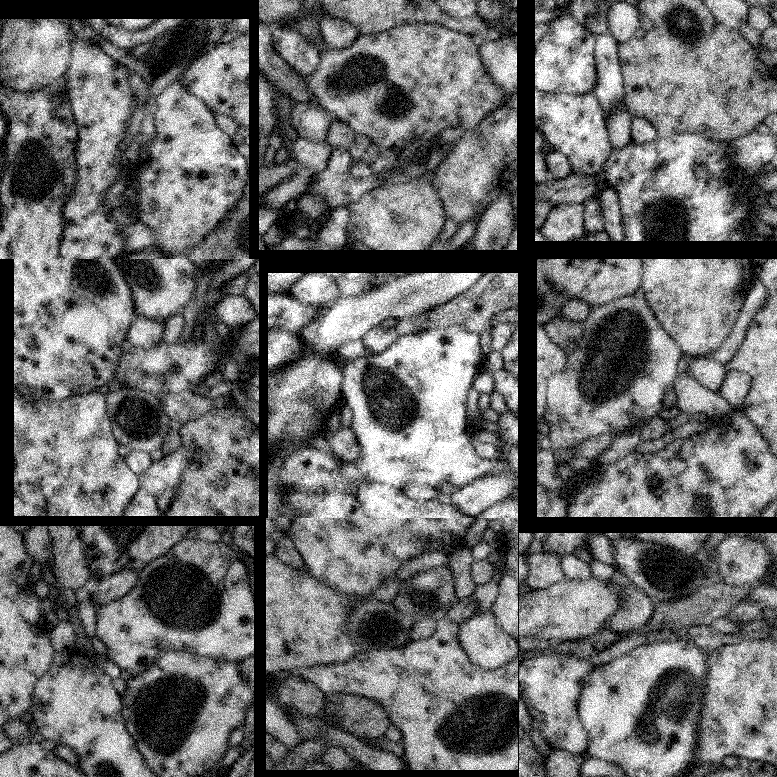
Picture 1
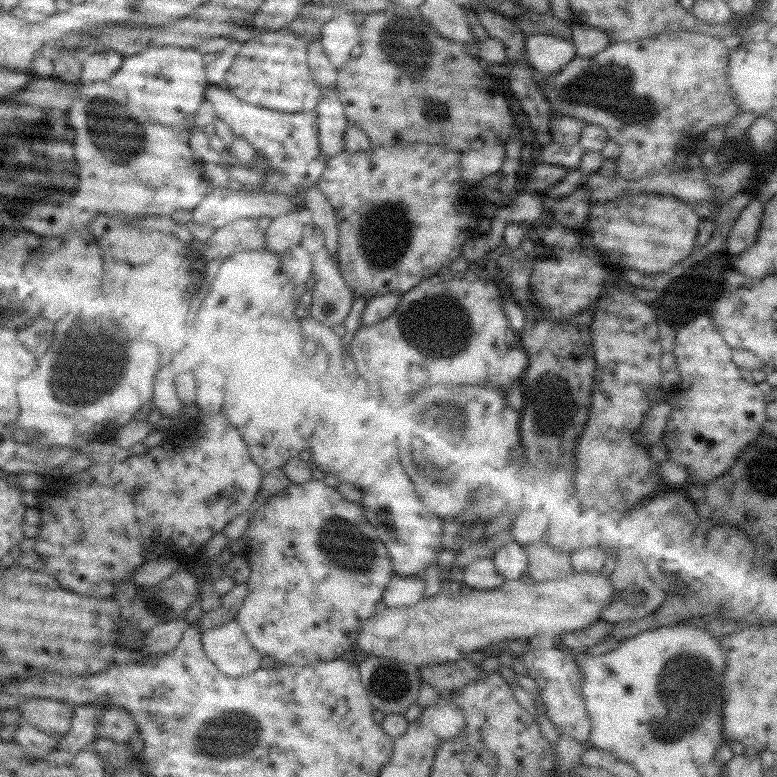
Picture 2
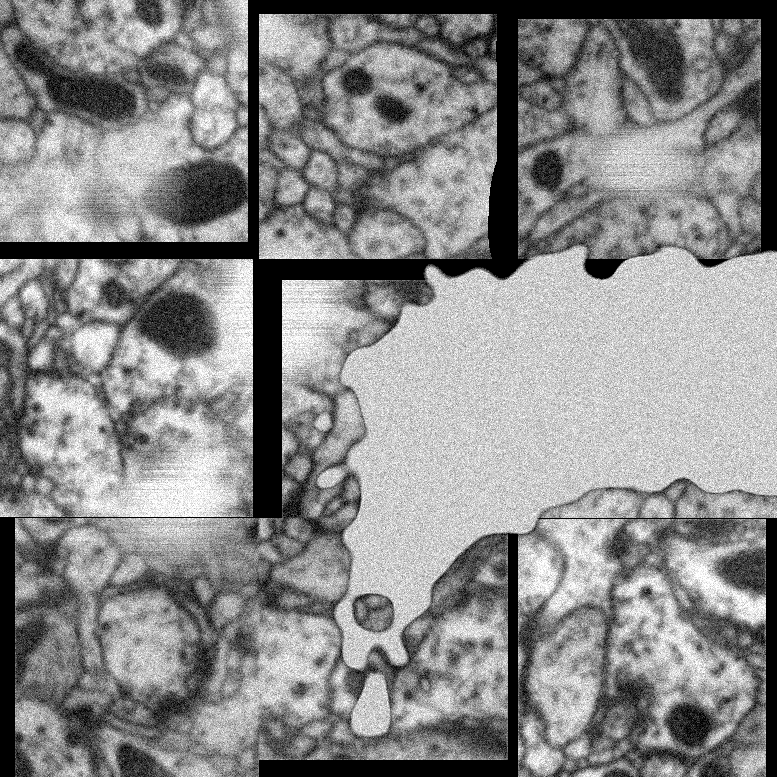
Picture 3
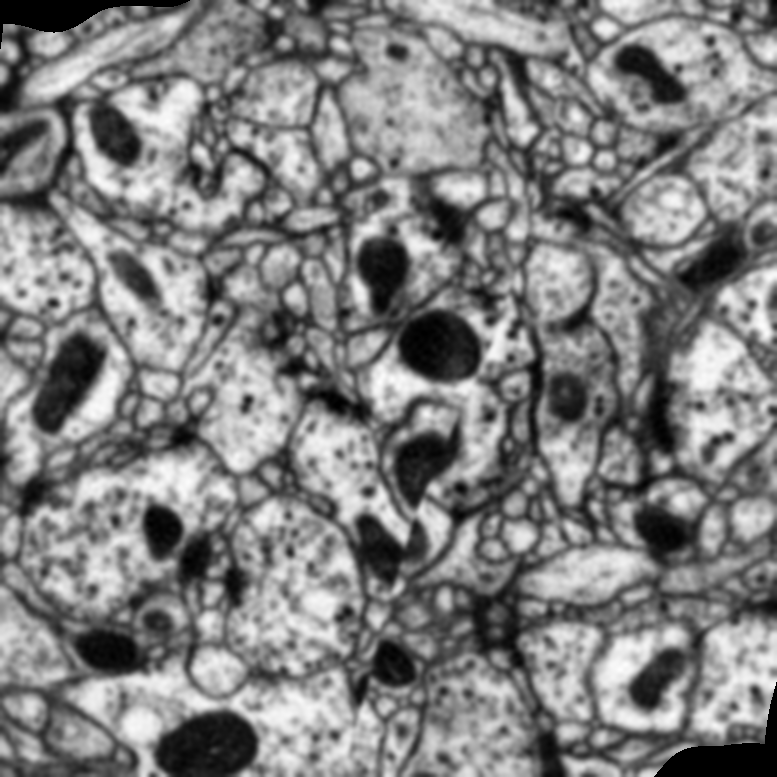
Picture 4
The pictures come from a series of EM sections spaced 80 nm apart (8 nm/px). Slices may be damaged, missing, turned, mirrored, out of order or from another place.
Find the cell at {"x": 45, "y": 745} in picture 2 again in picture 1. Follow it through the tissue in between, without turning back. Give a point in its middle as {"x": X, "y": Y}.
{"x": 279, "y": 725}

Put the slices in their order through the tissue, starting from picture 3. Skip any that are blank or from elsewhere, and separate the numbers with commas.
3, 4, 1, 2

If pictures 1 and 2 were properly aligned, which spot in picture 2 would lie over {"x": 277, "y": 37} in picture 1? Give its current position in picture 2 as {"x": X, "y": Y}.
{"x": 528, "y": 42}

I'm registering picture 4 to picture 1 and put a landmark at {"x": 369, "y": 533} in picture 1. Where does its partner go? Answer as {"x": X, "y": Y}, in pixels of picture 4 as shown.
{"x": 99, "y": 556}

